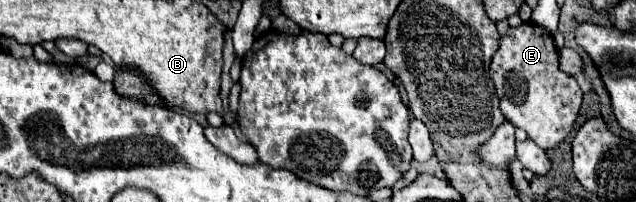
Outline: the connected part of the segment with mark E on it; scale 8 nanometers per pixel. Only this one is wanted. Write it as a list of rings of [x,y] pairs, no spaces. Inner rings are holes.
[[[532,22],[508,28],[508,32],[500,38],[498,52],[492,58],[490,76],[496,84],[504,116],[514,126],[526,130],[528,138],[542,150],[554,148],[572,132],[582,104],[582,90],[576,78],[558,68],[558,50],[548,30]]]

